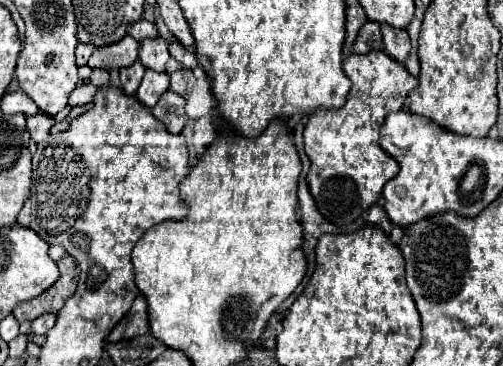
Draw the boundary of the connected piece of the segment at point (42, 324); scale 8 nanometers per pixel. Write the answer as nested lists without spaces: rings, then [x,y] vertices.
[[[46,313],[46,315],[40,315],[38,319],[34,319],[32,331],[28,333],[28,339],[30,339],[32,335],[44,335],[44,333],[48,333],[48,329],[54,327],[56,317],[58,317],[58,315],[54,315],[54,313]]]

